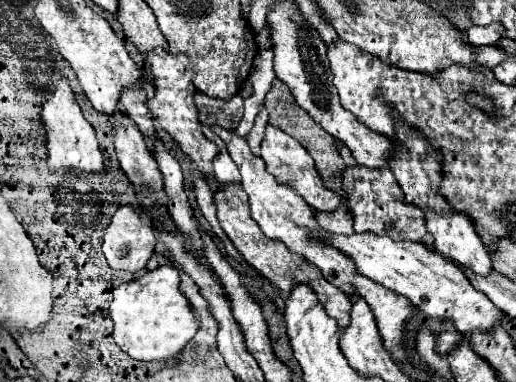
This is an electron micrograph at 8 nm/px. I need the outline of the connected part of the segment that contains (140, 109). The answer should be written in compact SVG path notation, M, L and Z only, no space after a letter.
M142 83L140 89L128 89L128 93L124 93L124 97L120 97L120 105L122 105L122 109L124 109L128 115L132 115L132 117L136 117L136 119L146 117L146 119L150 121L152 117L148 115L148 109L146 109L146 105L144 105L144 103L148 101L150 93L152 93L152 85Z

